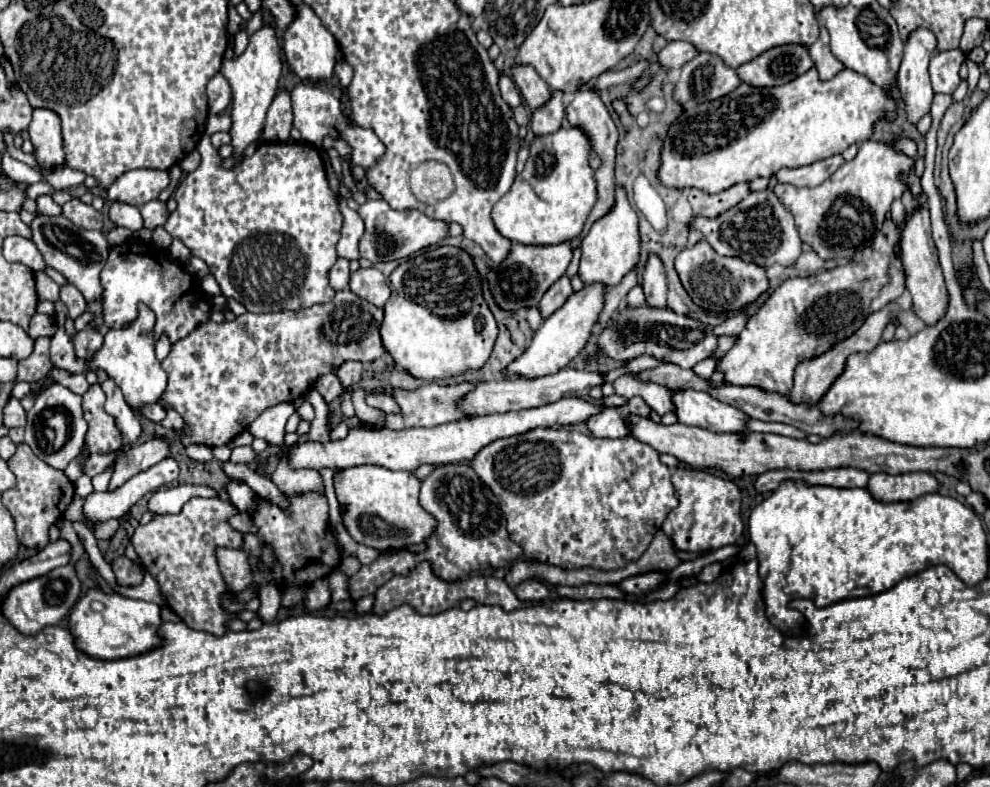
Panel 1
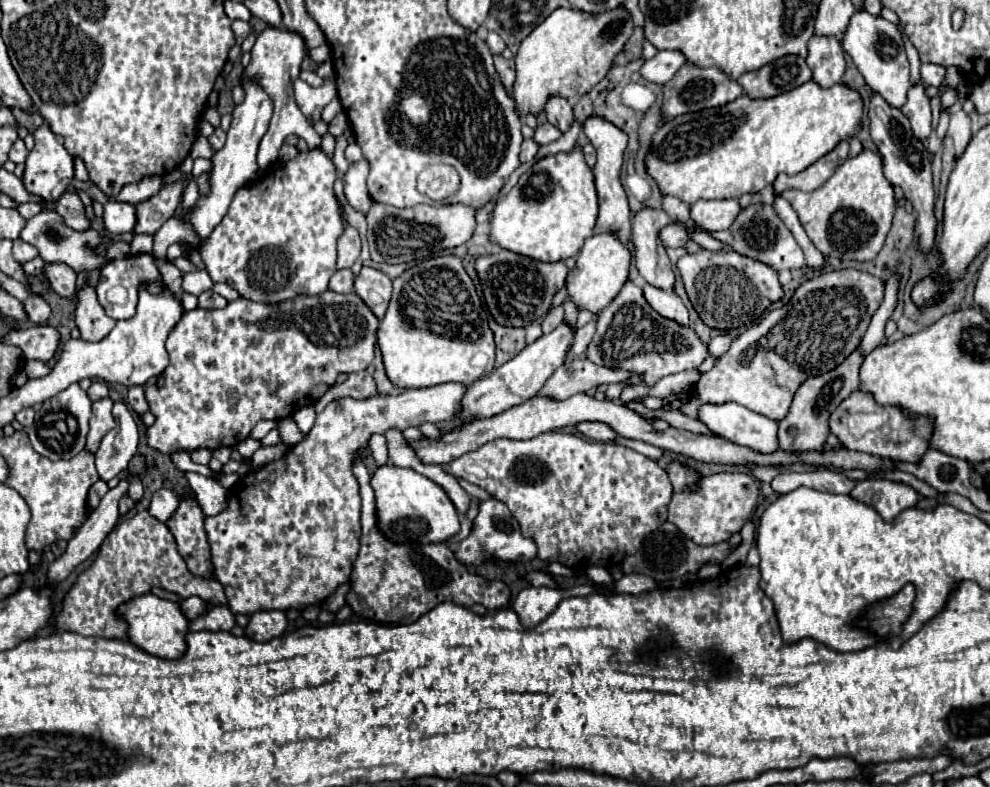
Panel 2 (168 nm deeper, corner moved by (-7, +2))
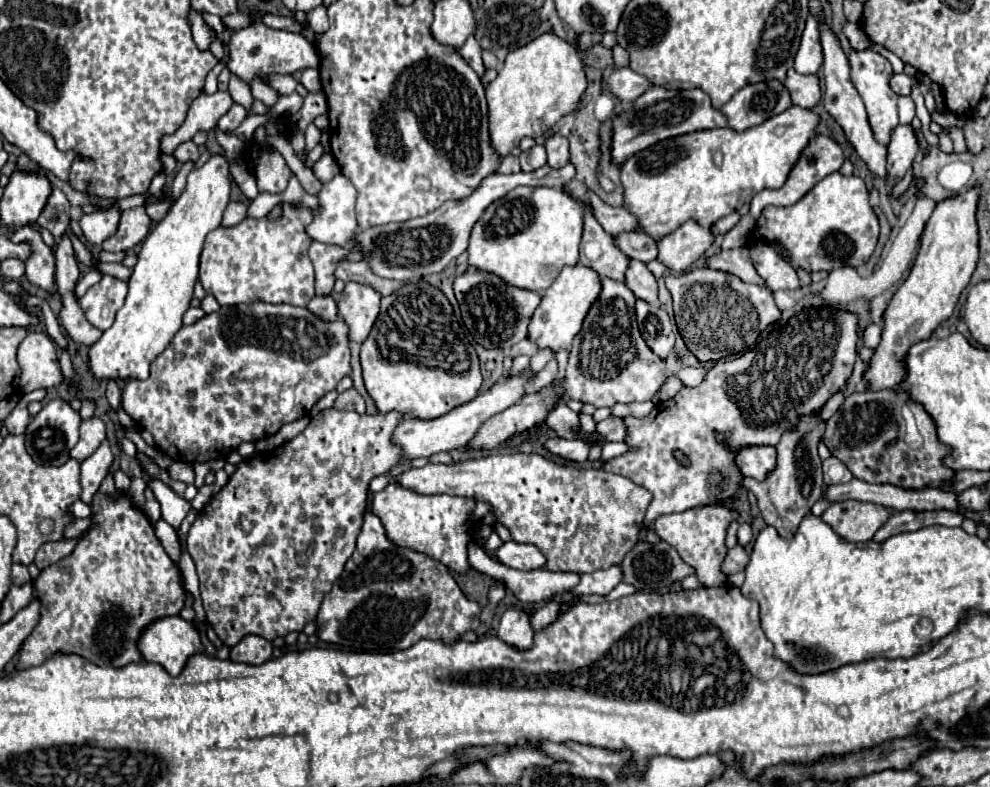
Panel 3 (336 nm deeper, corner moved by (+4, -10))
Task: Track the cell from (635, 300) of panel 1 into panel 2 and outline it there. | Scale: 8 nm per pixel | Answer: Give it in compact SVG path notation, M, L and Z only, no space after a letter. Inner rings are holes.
M645 285L643 287L643 295L647 299L647 303L661 315L673 321L679 321L681 325L689 323L689 313L687 307L683 305L683 301L673 293L673 291L663 291L657 289L653 285Z

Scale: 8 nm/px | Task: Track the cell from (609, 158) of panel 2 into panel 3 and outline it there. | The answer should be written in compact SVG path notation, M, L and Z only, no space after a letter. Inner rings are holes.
M586 209L584 215L584 235L580 241L580 263L594 269L602 277L624 281L630 259L612 245L612 235L600 229L600 223L592 217L592 211Z

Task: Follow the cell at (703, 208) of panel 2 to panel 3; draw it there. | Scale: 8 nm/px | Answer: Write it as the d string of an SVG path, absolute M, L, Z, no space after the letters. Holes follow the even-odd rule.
M686 221L680 229L658 241L656 261L674 273L684 273L704 255L712 243L714 235L708 227L700 227L696 221Z

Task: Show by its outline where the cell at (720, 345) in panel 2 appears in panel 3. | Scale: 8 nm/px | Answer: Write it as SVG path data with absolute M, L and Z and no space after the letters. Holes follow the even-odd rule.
M686 367L686 369L680 369L676 373L676 377L682 381L684 387L698 387L702 383L702 379L704 379L704 373L706 373L704 367L698 367L698 369Z

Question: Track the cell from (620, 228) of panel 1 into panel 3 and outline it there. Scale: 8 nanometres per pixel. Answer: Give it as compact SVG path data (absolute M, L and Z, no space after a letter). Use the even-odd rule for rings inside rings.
M574 265L564 267L556 281L542 293L542 301L536 307L530 325L528 325L528 339L536 343L538 349L550 349L558 353L558 349L568 349L572 339L580 331L580 325L592 305L592 301L600 295L600 275L588 267Z

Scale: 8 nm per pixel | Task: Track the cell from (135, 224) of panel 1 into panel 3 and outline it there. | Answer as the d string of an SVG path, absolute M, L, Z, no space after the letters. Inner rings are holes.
M110 207L106 211L86 213L80 217L80 227L88 243L100 245L104 239L112 237L116 233L116 225L120 219L120 211L116 207Z

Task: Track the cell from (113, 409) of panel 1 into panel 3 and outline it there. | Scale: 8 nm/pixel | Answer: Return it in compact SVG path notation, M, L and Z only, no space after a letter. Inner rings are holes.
M104 441L94 455L90 455L86 461L82 461L82 479L80 479L80 485L82 485L82 495L80 499L84 503L92 501L94 493L98 491L102 479L106 477L110 465L112 465L112 451L110 451L110 445L108 441Z

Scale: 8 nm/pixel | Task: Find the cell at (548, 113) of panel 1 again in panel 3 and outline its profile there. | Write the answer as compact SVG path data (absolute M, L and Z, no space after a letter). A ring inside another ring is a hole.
M534 145L532 149L520 153L520 165L522 165L522 171L536 171L542 165L546 165L544 145Z

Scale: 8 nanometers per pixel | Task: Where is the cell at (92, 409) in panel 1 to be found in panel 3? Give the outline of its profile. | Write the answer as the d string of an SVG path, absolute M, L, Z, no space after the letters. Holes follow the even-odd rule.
M92 417L92 419L88 419L88 421L82 421L80 441L78 441L76 447L70 451L70 457L82 463L86 457L90 457L90 455L100 447L100 443L102 443L104 439L106 439L104 423L102 423L98 417Z

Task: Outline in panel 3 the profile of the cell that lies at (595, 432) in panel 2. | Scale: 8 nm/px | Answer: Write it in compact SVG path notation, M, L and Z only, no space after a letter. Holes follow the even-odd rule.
M562 437L548 439L544 443L544 447L550 453L554 453L554 455L566 459L566 461L574 461L574 463L584 463L588 459L588 451L590 451L590 447L586 447L582 441L578 441L578 439L562 439Z

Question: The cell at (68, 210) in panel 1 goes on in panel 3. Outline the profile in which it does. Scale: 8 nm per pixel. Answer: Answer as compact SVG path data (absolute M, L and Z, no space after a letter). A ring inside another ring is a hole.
M52 189L46 201L46 207L42 209L36 223L42 229L48 229L56 241L62 237L62 233L66 233L68 223L70 223L70 203L60 189Z

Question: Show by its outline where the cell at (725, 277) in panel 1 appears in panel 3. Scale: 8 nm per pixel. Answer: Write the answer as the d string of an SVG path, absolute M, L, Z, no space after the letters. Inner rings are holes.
M690 269L682 275L668 275L666 287L674 299L674 319L678 331L700 363L720 361L730 355L748 351L758 335L772 323L780 321L780 309L768 287L744 283L736 275L716 269Z

